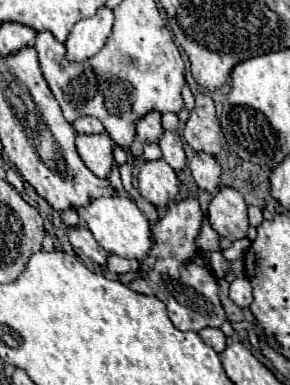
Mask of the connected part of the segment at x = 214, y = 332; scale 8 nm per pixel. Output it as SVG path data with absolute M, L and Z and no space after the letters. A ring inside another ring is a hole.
M206 327L206 329L200 331L200 337L202 337L204 343L208 343L216 353L222 353L224 347L226 347L226 335L224 335L220 329Z

